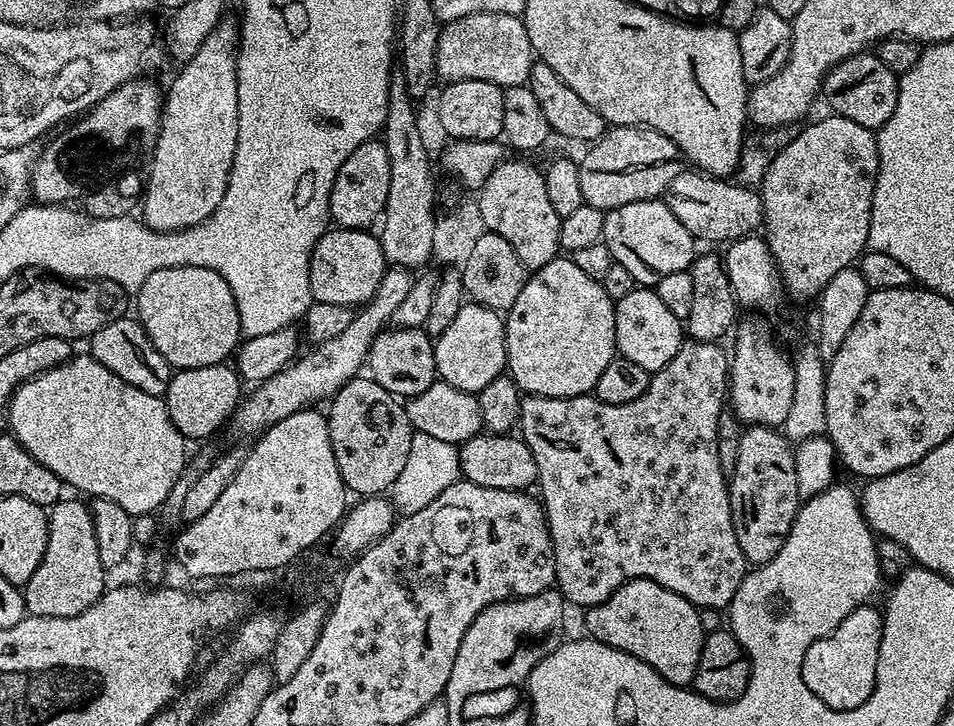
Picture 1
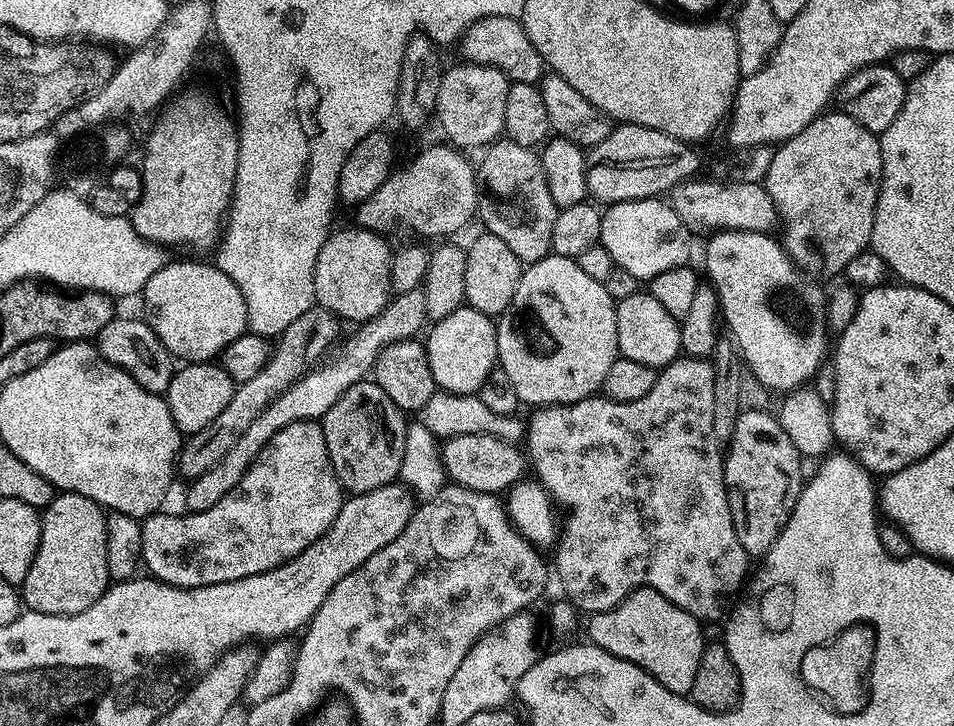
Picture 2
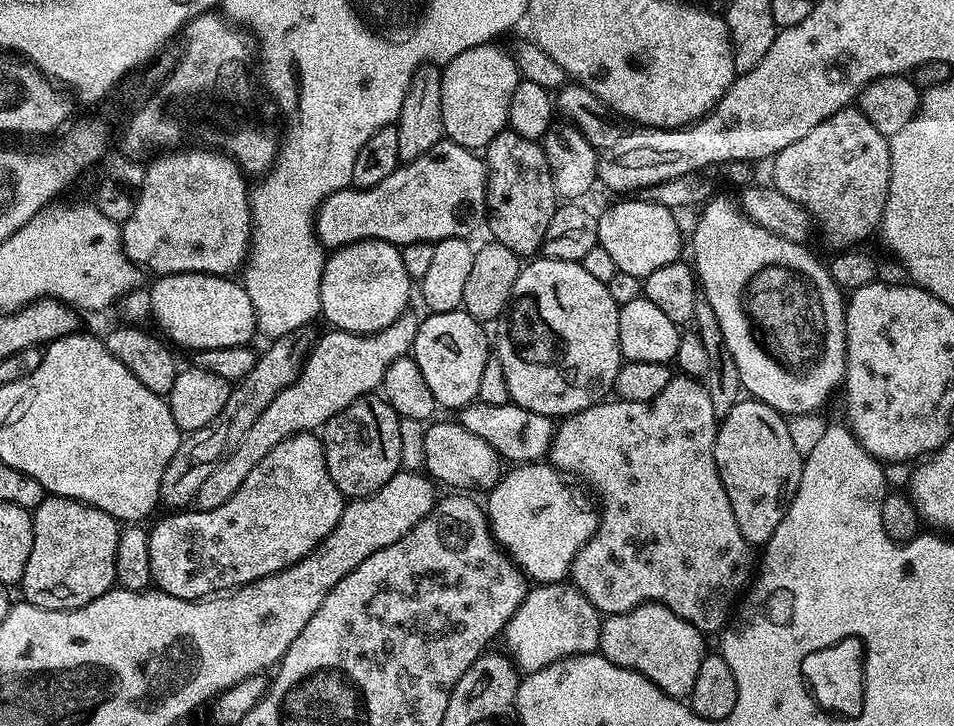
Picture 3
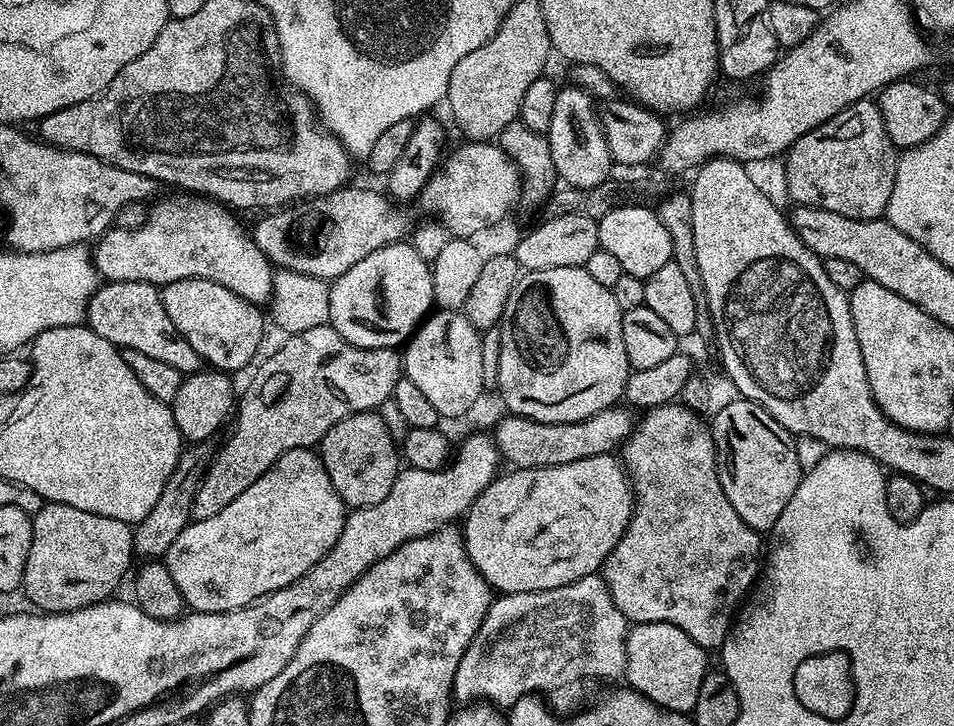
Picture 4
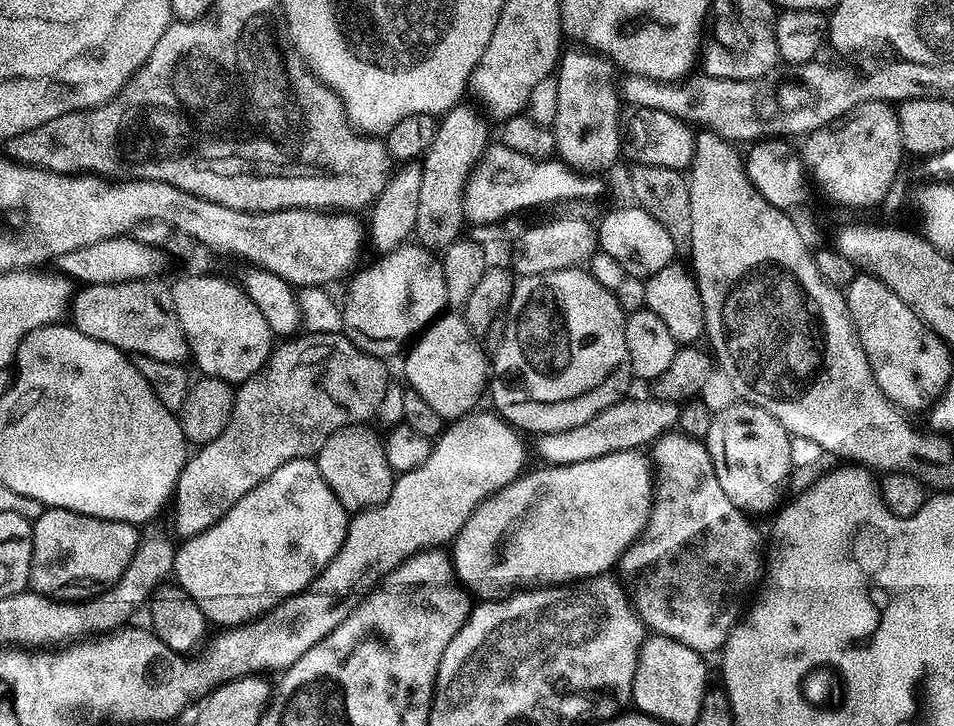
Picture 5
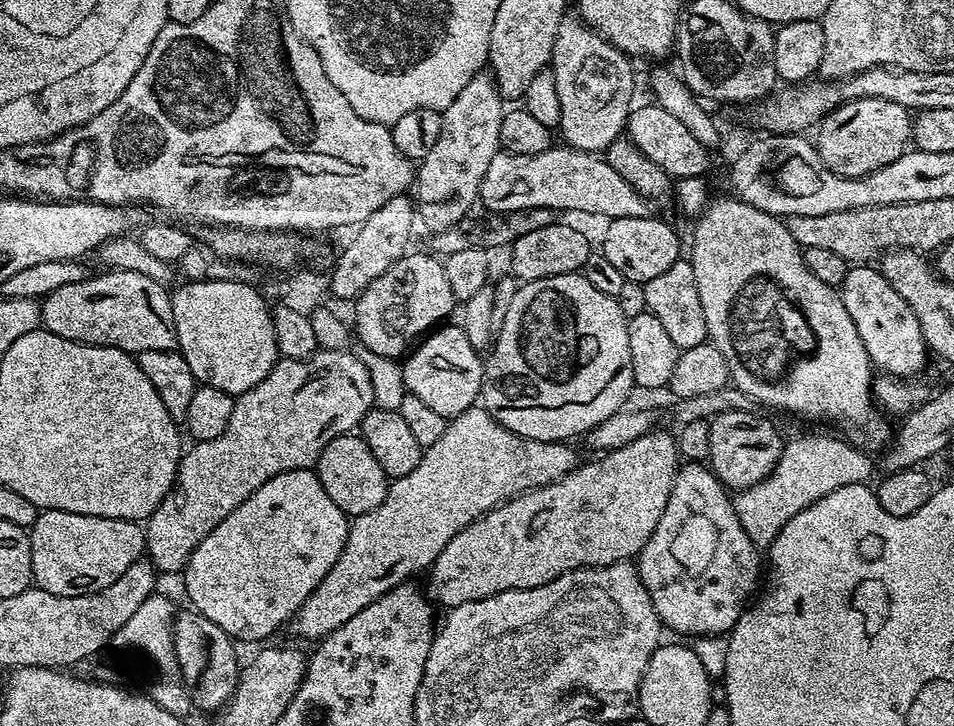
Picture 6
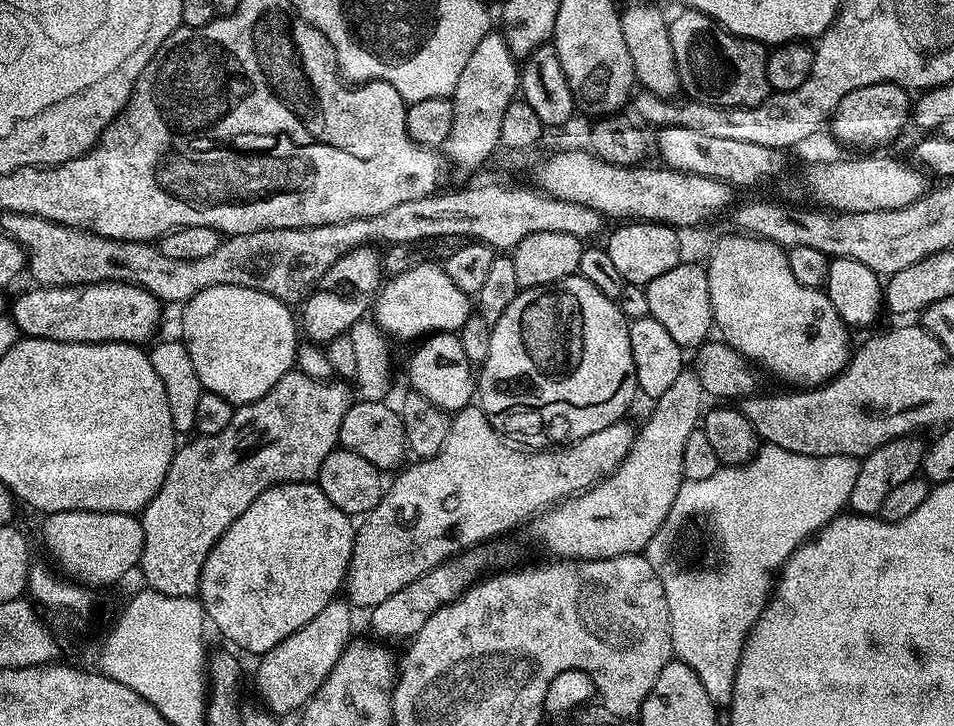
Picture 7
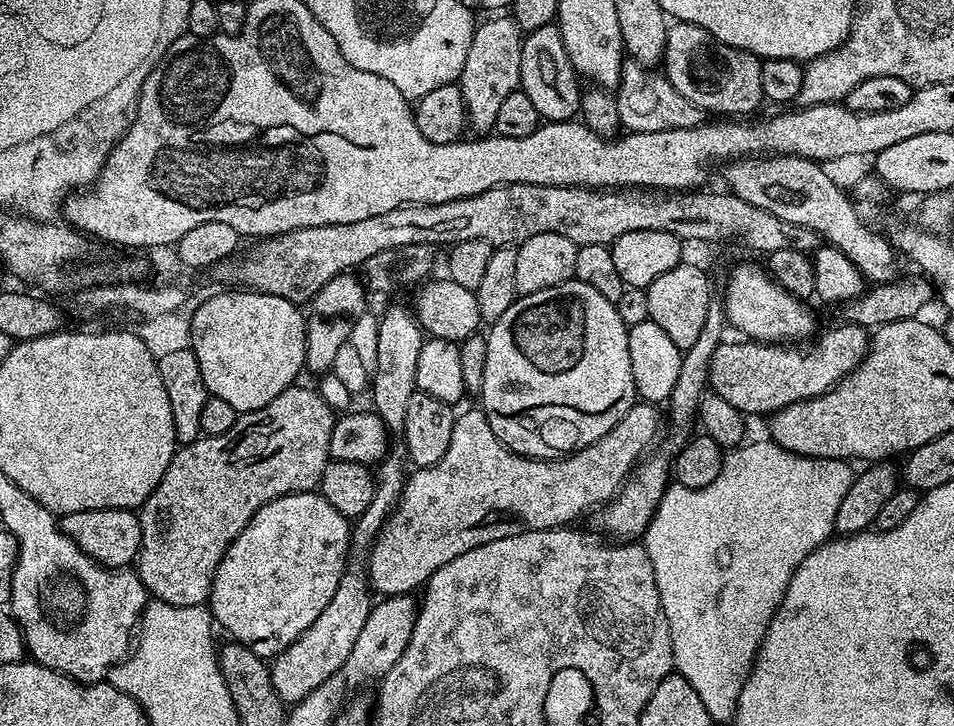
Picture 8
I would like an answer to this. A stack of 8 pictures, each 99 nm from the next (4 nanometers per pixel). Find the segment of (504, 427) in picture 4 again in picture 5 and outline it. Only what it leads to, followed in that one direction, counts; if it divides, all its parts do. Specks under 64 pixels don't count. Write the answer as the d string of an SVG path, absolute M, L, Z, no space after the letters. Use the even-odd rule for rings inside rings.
M625 398L606 406L590 422L574 426L565 432L542 432L535 437L536 452L545 465L573 464L590 462L590 458L602 458L606 454L644 450L654 444L657 437L673 429L680 422L681 405L665 400L647 398L648 400L631 400Z

